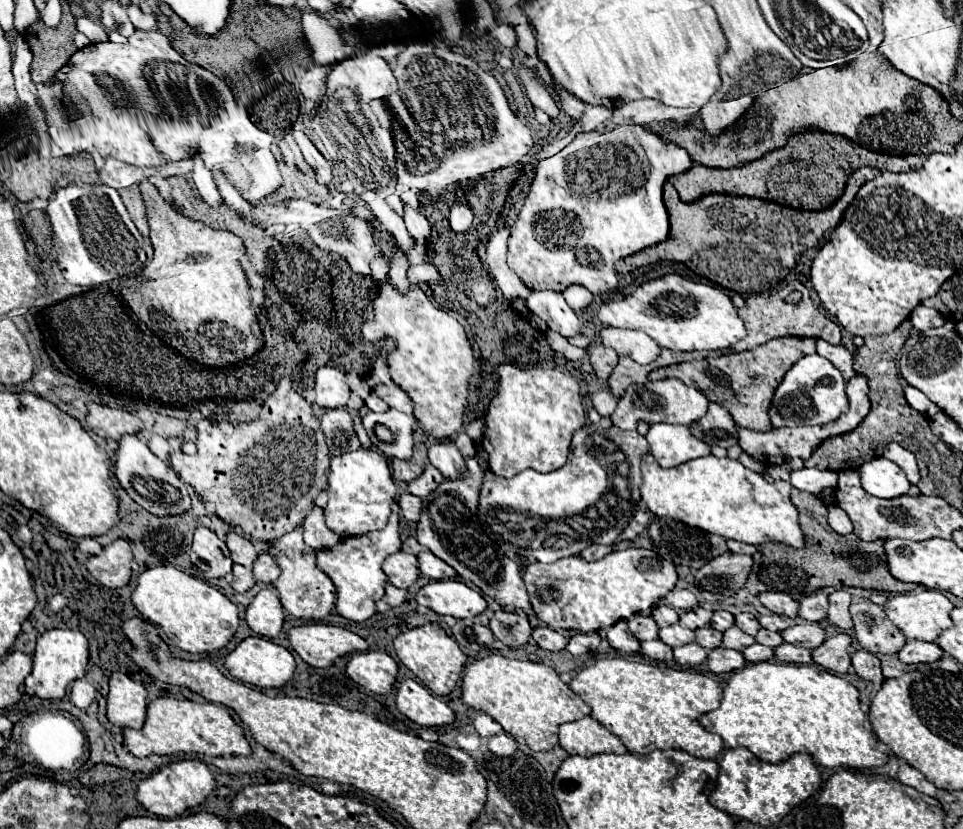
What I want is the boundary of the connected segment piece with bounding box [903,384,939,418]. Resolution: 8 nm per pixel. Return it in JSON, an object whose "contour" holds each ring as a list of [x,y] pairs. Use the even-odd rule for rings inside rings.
{"contour":[[[905,384],[903,390],[905,390],[905,398],[907,398],[909,406],[915,408],[917,412],[925,414],[927,418],[931,418],[931,416],[935,416],[935,414],[939,412],[939,406],[933,404],[933,402],[931,402],[923,392],[921,392],[921,390],[917,390],[917,388],[909,386],[909,384]]]}

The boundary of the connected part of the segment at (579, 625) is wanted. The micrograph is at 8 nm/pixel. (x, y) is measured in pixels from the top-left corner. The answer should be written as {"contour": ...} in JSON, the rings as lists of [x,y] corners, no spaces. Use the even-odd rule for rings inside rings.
{"contour":[[[627,548],[595,562],[585,562],[579,556],[561,558],[553,564],[533,562],[527,566],[523,580],[539,620],[553,630],[595,632],[619,620],[629,620],[633,614],[649,614],[675,588],[677,572],[673,562],[659,558],[653,550]]]}

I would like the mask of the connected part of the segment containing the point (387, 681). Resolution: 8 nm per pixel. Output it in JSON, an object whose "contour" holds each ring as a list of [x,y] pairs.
{"contour":[[[357,652],[347,662],[347,676],[375,694],[393,690],[397,670],[397,662],[385,652]]]}

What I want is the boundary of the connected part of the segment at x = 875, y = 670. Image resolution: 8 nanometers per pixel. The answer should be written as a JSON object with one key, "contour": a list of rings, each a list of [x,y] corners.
{"contour":[[[867,650],[853,652],[853,654],[851,654],[851,664],[853,664],[857,676],[861,676],[863,680],[877,682],[877,684],[883,682],[881,662],[879,662],[879,658],[877,658],[875,654],[871,654],[871,652],[867,652]]]}

